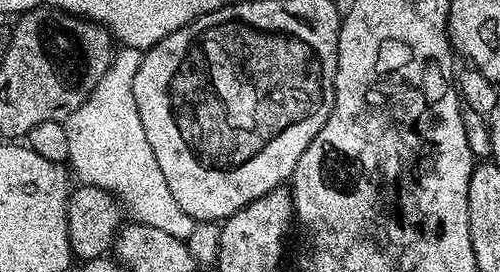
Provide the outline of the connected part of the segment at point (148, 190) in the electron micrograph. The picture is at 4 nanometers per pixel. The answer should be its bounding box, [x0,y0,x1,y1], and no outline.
[67,47,197,241]

